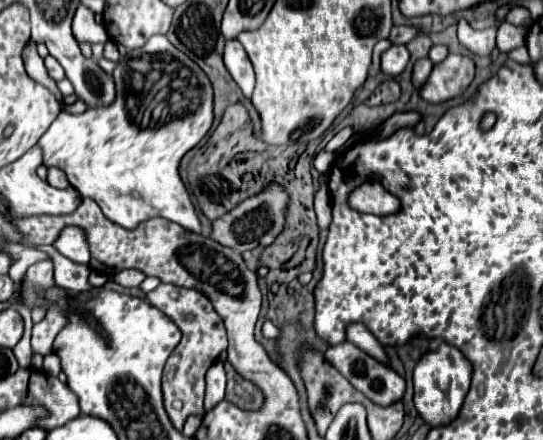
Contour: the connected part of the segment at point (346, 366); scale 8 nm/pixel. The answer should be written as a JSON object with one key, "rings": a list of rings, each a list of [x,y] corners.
{"rings":[[[340,342],[336,346],[330,346],[326,350],[326,360],[356,388],[360,390],[366,398],[370,398],[372,402],[380,404],[380,406],[390,406],[392,402],[402,400],[402,394],[406,390],[404,378],[400,378],[390,366],[378,362],[376,358],[372,358],[370,354],[366,354],[364,350],[360,350],[358,346],[350,344],[350,342]]]}

